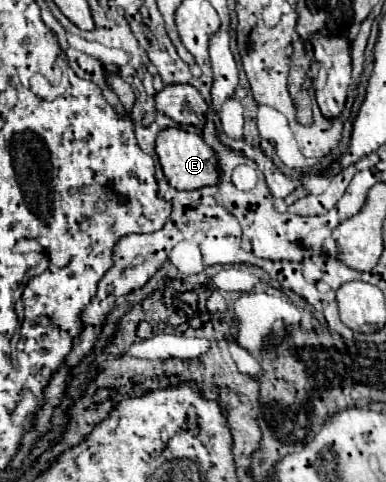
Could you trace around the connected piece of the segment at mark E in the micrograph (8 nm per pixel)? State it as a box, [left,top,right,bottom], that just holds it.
[157,128,221,190]

